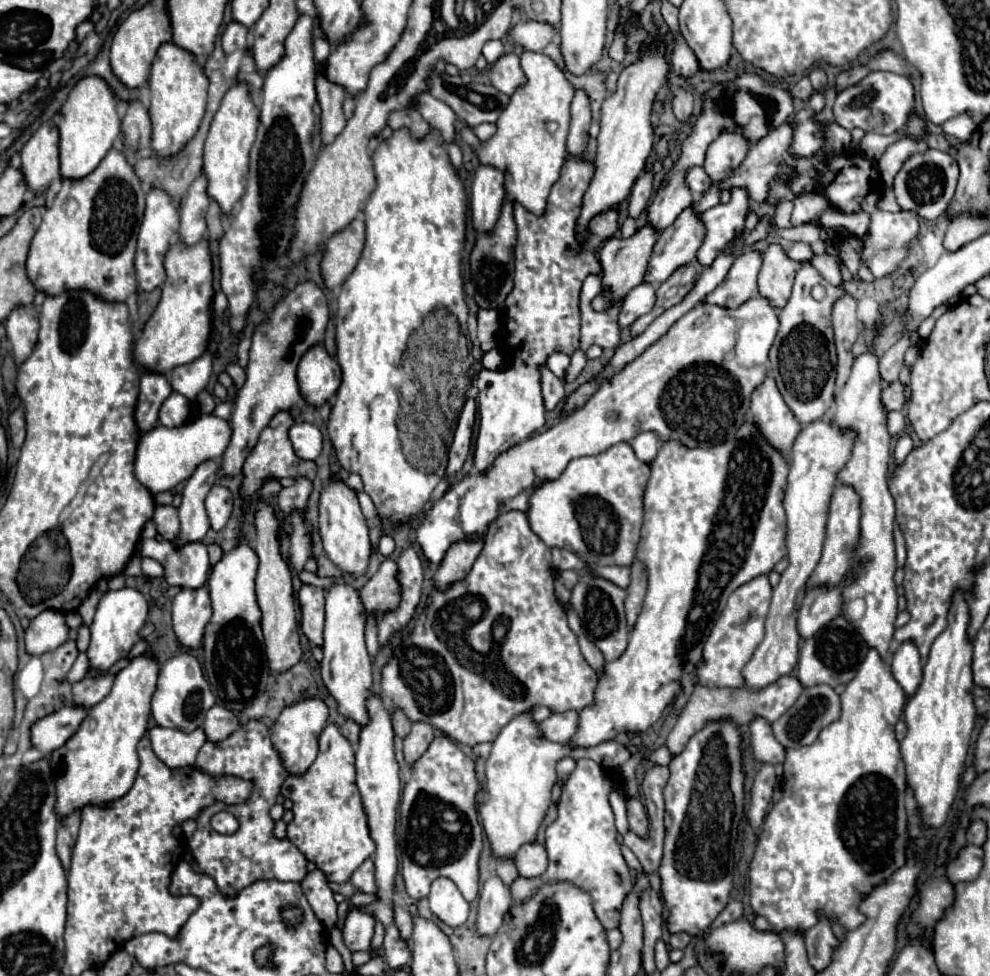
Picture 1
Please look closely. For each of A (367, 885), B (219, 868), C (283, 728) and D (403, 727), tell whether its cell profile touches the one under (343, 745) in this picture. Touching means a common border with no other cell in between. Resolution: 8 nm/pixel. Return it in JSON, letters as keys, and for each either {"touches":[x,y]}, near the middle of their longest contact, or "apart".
{"A":{"touches":[359,864]},"B":{"touches":[297,848]},"C":{"touches":[316,755]},"D":"apart"}

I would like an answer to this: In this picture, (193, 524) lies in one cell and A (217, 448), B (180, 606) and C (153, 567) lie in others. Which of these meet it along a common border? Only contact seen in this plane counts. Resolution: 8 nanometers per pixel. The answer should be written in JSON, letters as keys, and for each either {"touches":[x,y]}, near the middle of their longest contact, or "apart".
{"A":{"touches":[197,466]},"B":"apart","C":"apart"}

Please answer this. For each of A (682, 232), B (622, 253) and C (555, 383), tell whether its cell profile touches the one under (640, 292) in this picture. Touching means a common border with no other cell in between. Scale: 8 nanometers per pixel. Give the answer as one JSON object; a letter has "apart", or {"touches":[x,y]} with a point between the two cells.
{"A":{"touches":[650,282]},"B":{"touches":[631,288]},"C":"apart"}

